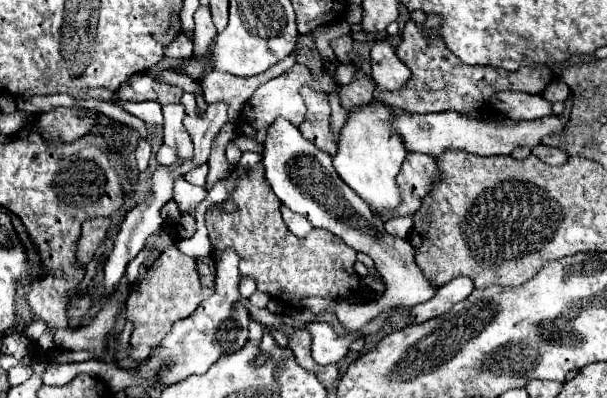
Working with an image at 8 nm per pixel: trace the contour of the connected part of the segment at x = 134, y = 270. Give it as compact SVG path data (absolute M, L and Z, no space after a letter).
M146 249L144 251L140 251L138 253L138 257L128 265L128 269L126 269L126 279L128 279L128 287L130 287L130 283L134 283L136 281L136 277L138 277L138 267L142 265L142 261L144 261L144 257L146 257L148 253L146 253Z

